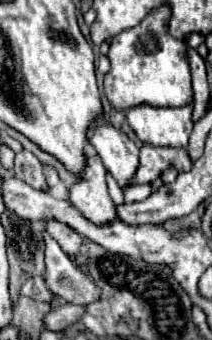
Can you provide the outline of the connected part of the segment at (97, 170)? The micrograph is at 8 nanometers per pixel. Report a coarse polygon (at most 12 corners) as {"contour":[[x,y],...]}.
{"contour":[[97,154],[69,188],[69,202],[91,222],[117,218]]}

